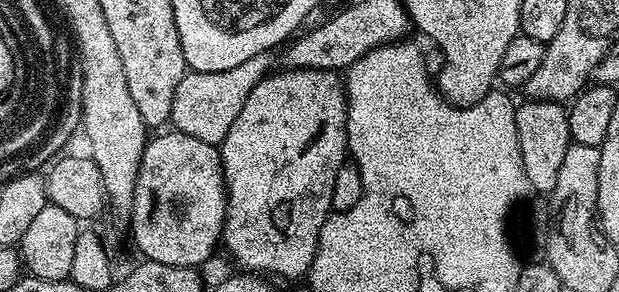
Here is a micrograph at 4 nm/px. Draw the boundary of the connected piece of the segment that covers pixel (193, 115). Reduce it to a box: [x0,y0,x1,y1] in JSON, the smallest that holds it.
[170,53,271,146]

